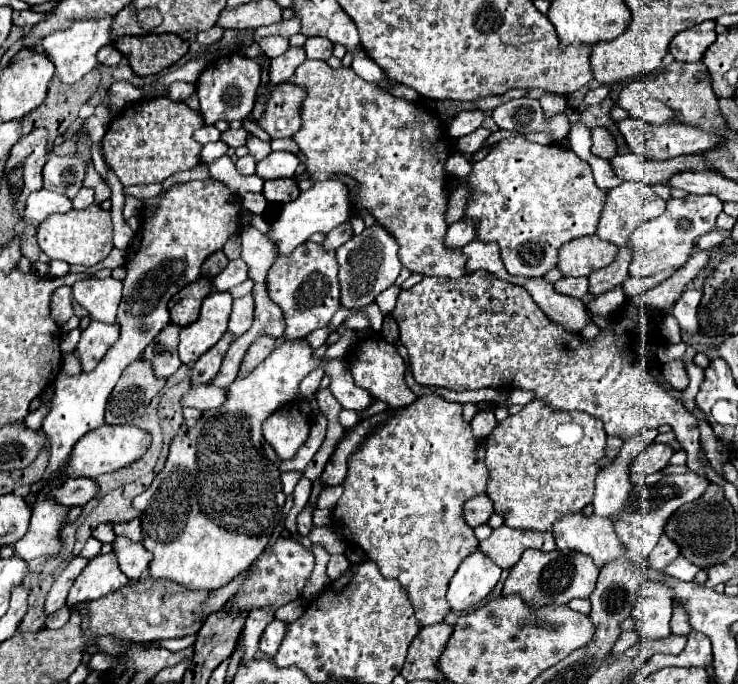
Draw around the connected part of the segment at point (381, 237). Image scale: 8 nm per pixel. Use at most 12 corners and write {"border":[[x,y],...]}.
{"border":[[378,223],[336,249],[340,303],[360,309],[402,269]]}

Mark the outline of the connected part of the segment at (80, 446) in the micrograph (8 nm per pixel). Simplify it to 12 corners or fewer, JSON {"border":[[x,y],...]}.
{"border":[[104,425],[74,445],[62,475],[94,479],[140,459],[150,435]]}

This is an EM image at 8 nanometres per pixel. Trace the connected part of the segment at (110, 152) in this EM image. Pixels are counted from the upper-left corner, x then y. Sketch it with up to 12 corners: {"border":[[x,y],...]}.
{"border":[[142,99],[110,123],[104,161],[126,187],[200,163],[202,115]]}

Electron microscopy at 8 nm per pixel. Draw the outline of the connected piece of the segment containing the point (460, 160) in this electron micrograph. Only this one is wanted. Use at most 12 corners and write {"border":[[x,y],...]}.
{"border":[[452,155],[446,173],[466,179],[472,165],[464,155]]}

